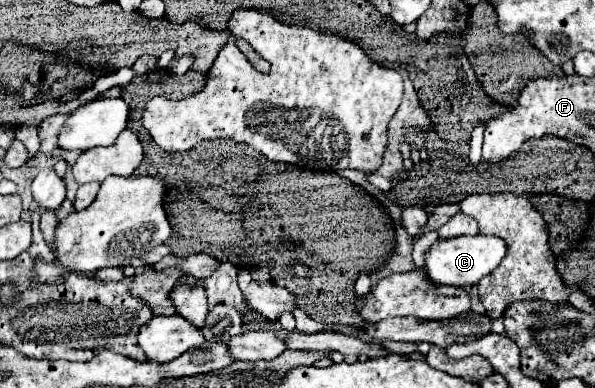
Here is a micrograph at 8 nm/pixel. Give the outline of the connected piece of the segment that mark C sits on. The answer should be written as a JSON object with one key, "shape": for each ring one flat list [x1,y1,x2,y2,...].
{"shape":[[476,234,450,240,436,240,436,244,426,252,426,272,434,284,470,286,478,284,478,280,494,272,494,268,498,268,504,256,506,256,506,242,498,236]]}

